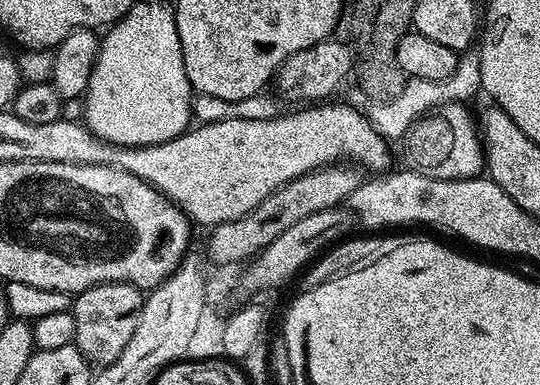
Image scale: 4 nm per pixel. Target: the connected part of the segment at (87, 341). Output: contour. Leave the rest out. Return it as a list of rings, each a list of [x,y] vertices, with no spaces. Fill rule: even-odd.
[[[111,282],[96,284],[87,290],[76,293],[71,304],[74,318],[74,338],[72,343],[83,354],[83,358],[91,366],[98,369],[111,366],[119,354],[131,342],[131,334],[135,334],[135,326],[139,326],[141,307],[145,304],[146,293],[133,284]]]

